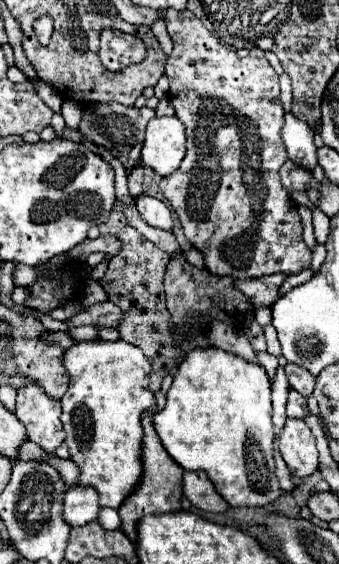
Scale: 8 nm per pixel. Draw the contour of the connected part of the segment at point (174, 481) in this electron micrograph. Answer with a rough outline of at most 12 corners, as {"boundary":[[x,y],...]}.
{"boundary":[[144,426],[142,478],[118,508],[136,538],[142,516],[180,510],[182,472]]}

